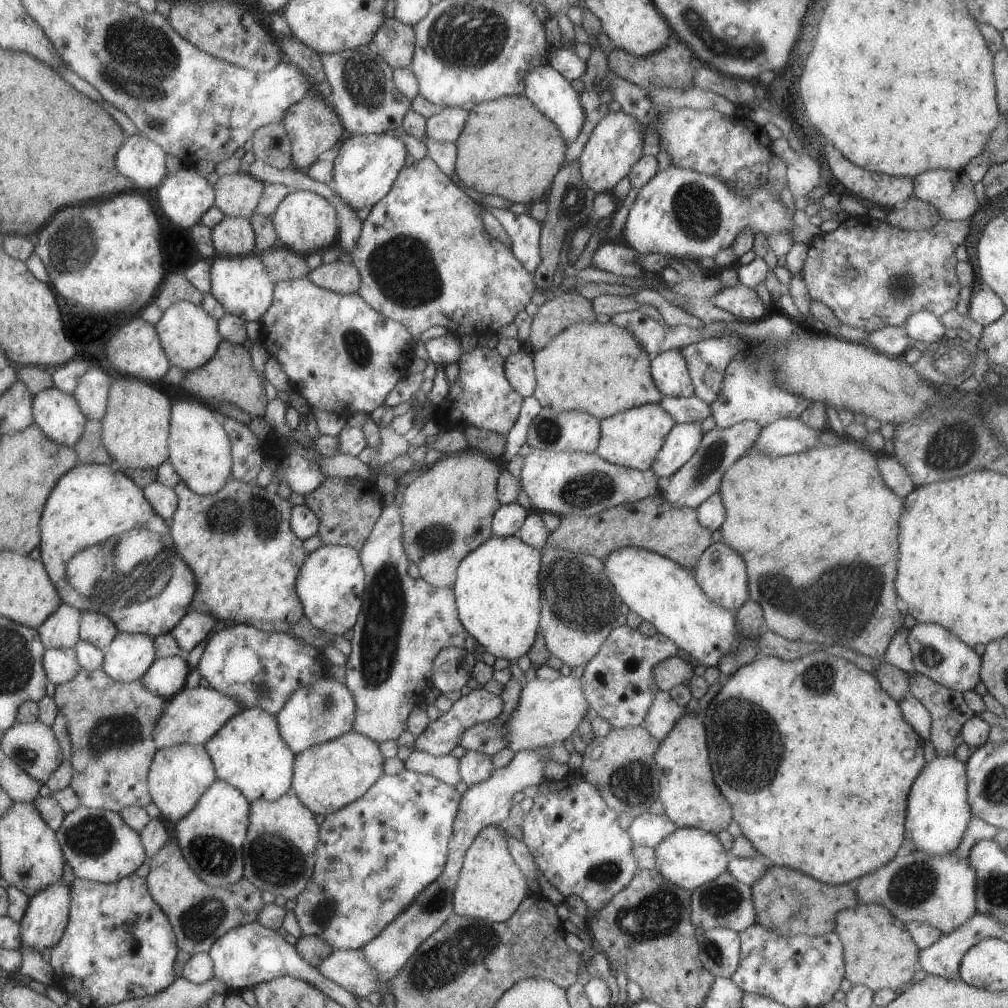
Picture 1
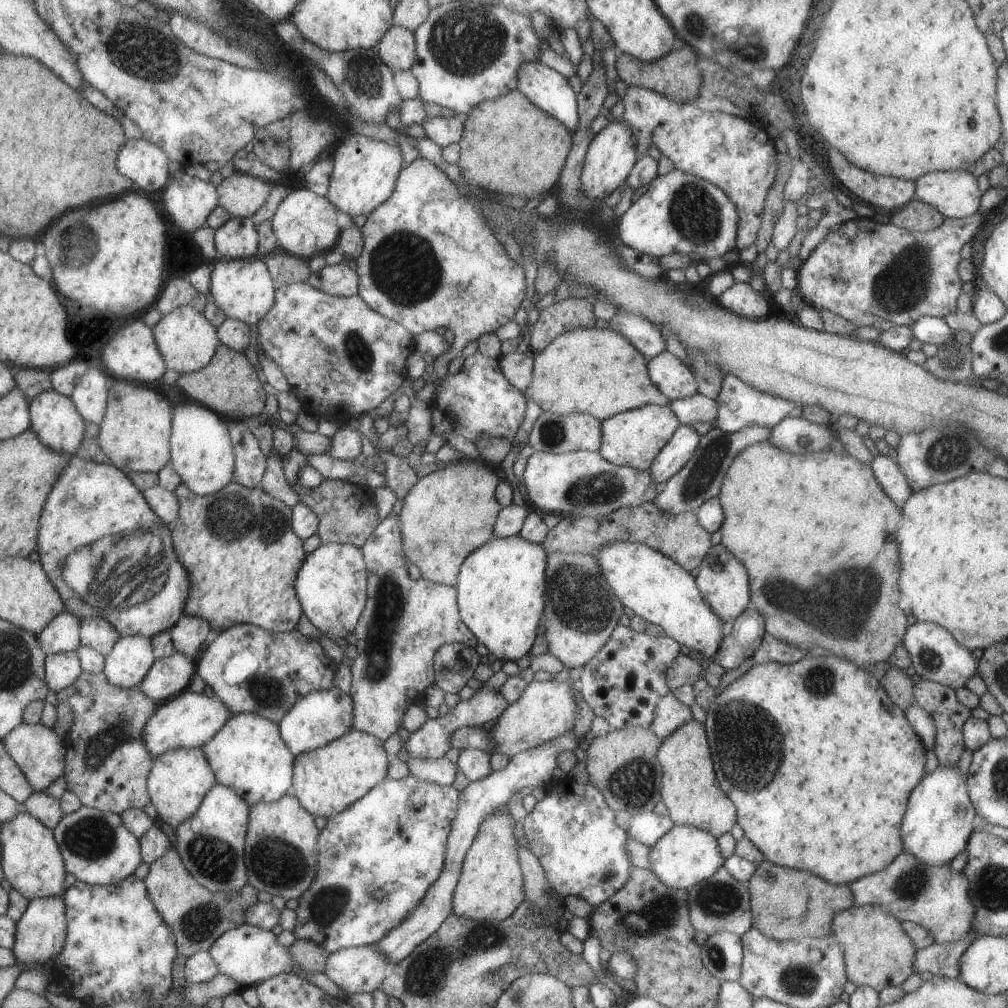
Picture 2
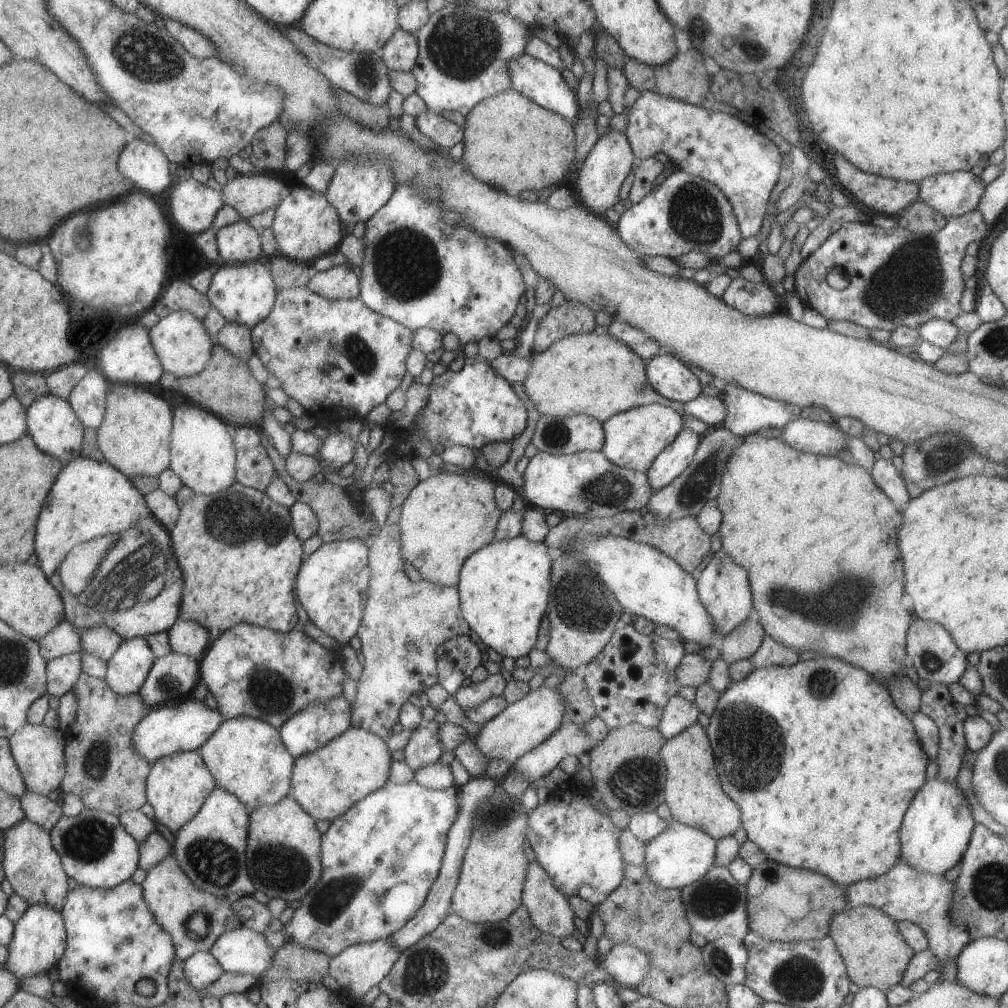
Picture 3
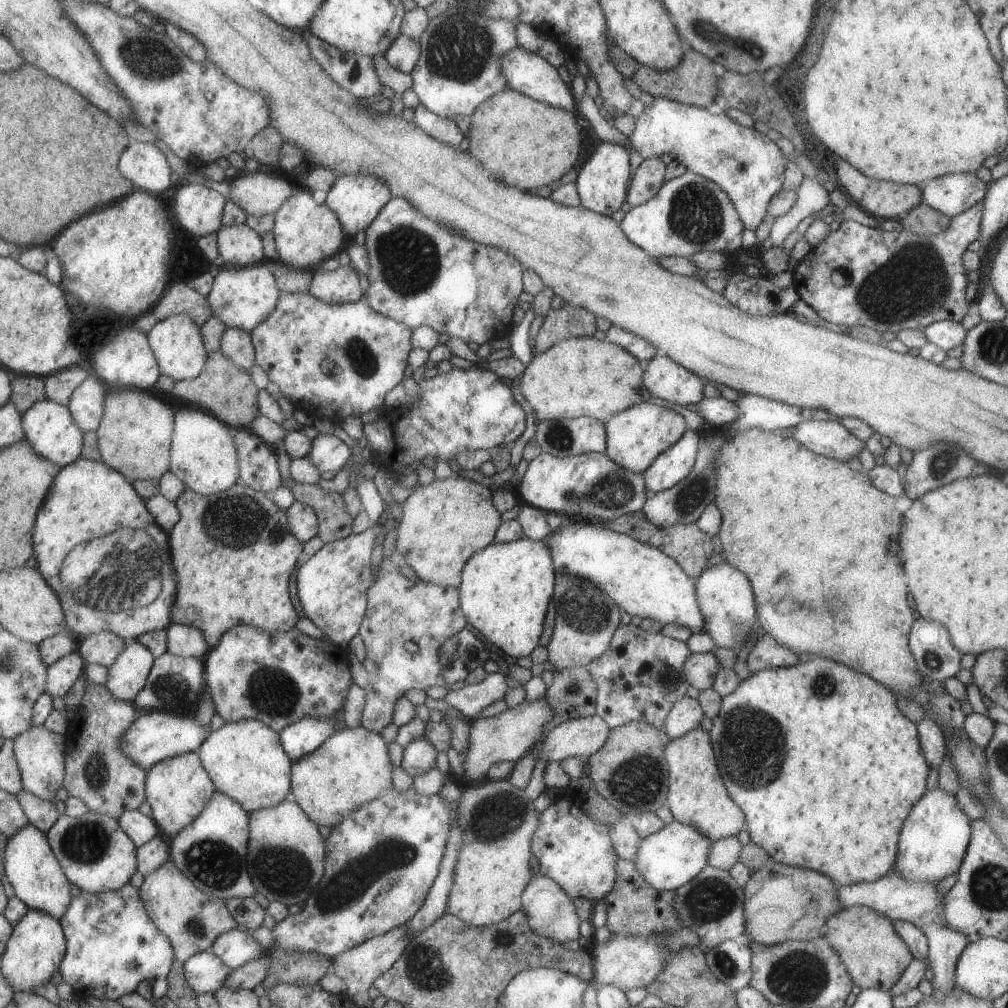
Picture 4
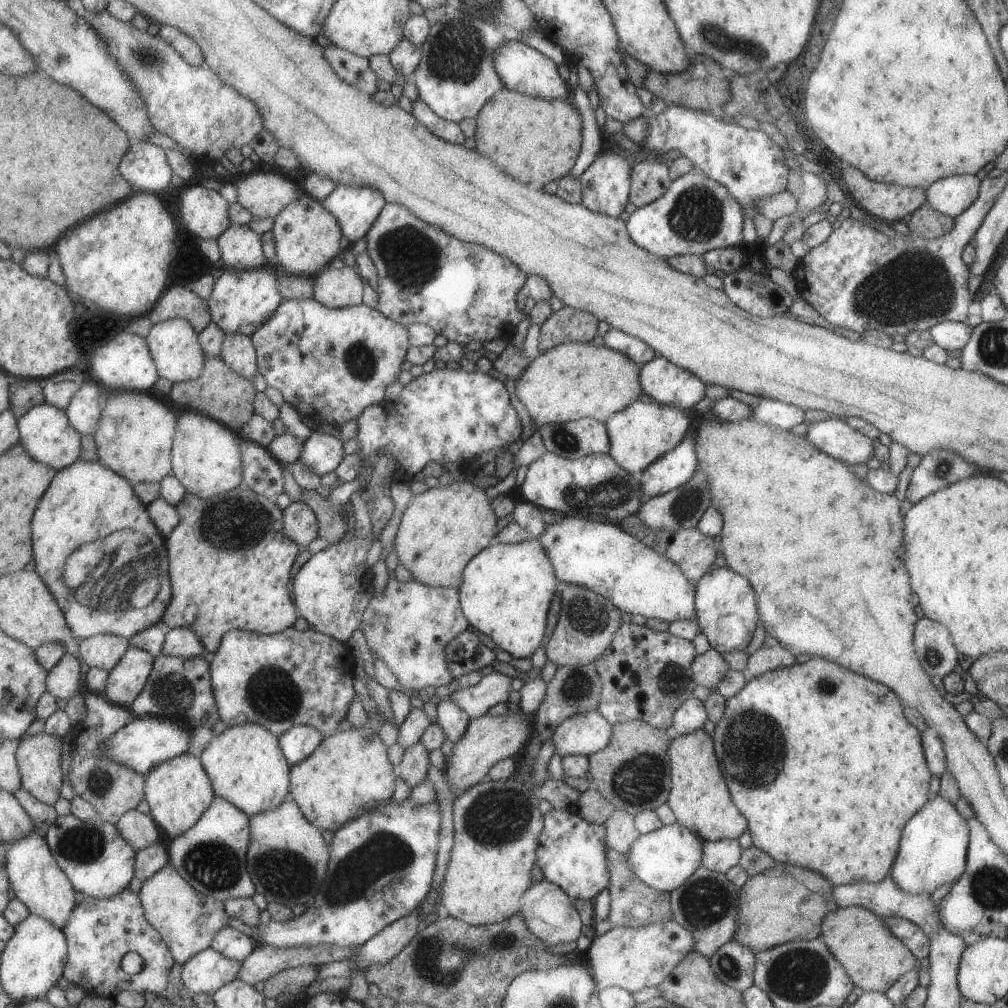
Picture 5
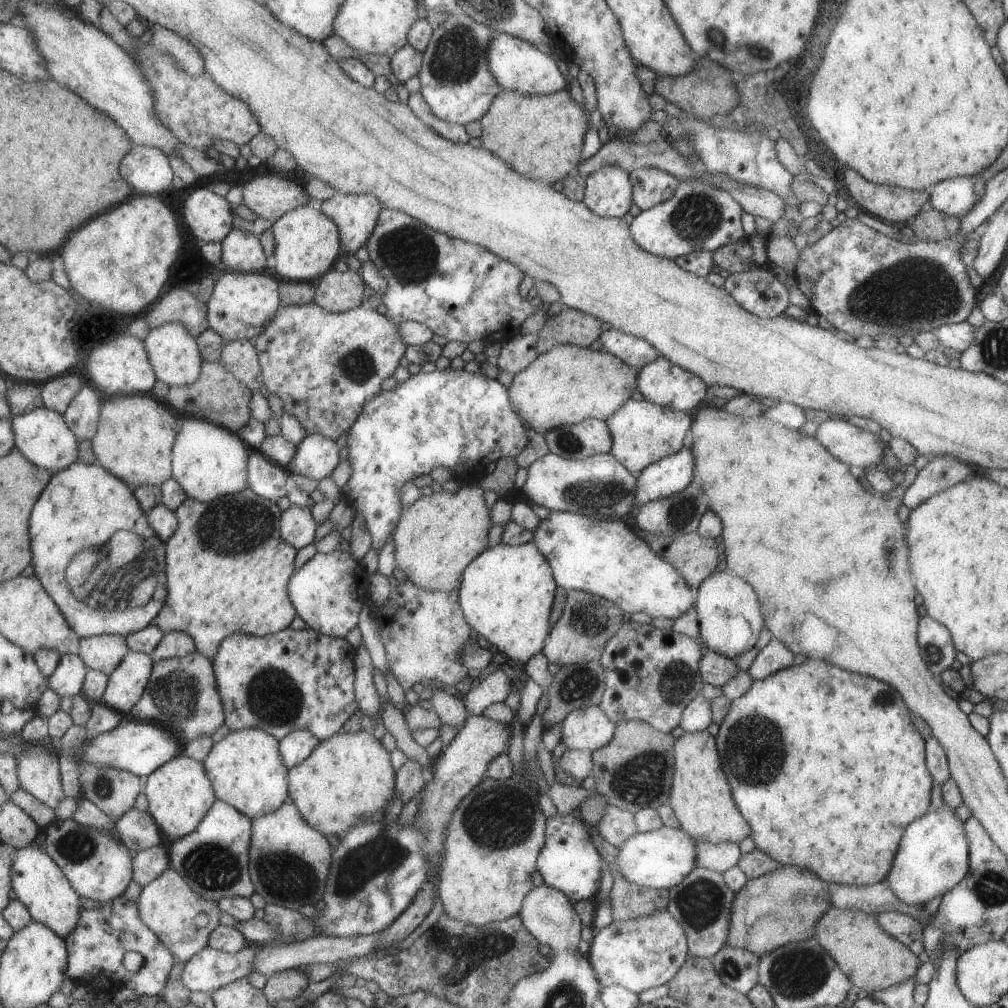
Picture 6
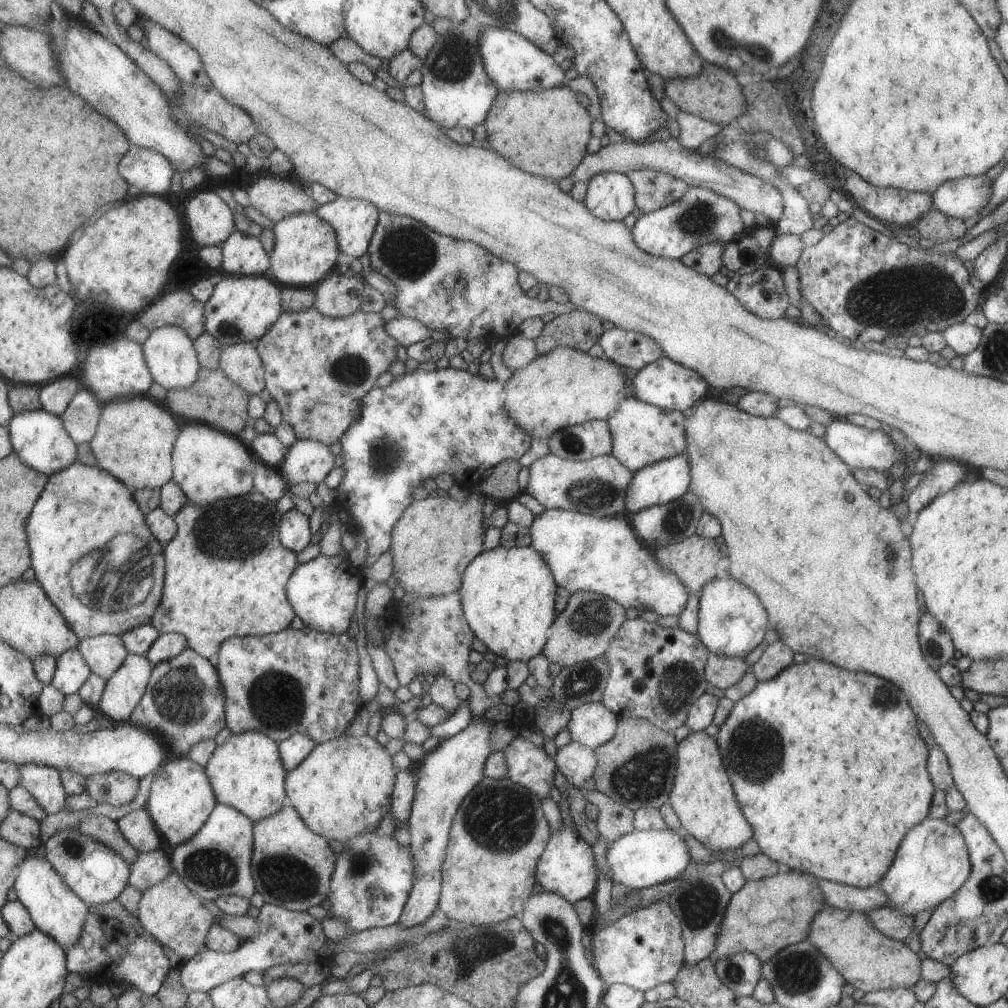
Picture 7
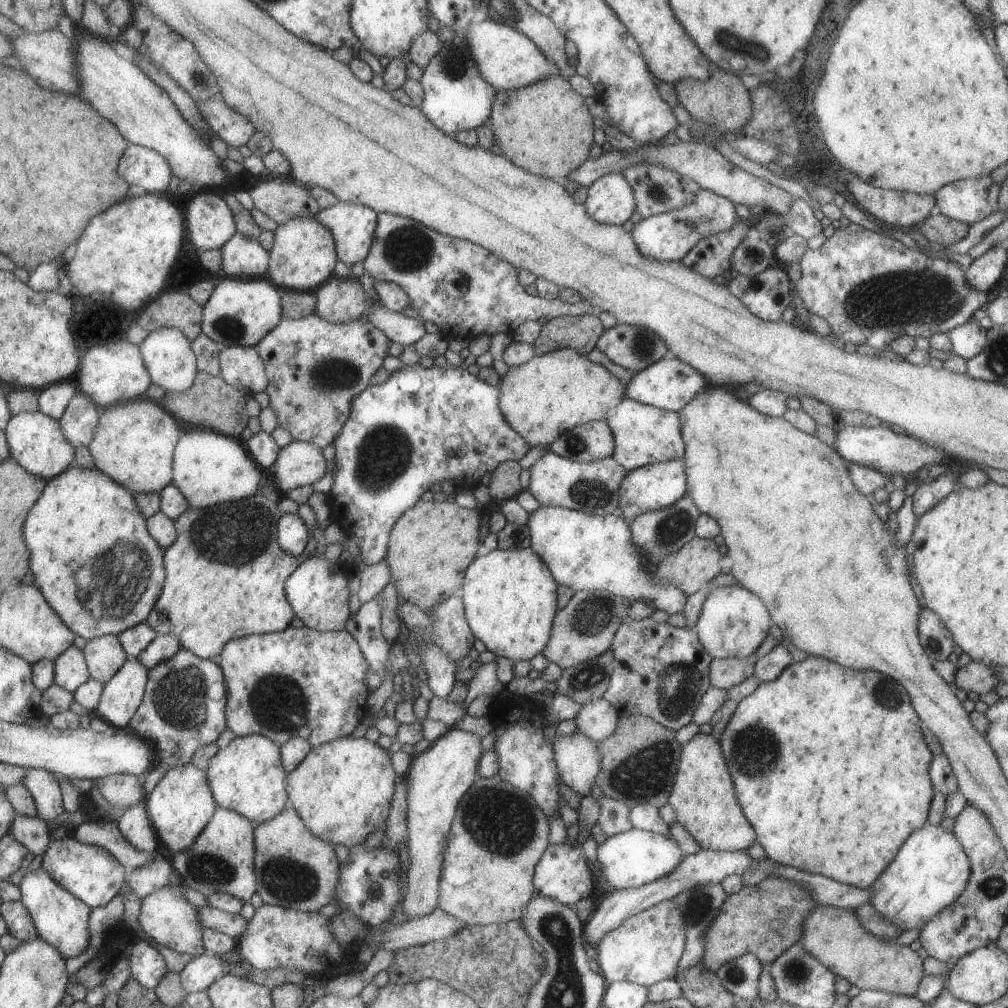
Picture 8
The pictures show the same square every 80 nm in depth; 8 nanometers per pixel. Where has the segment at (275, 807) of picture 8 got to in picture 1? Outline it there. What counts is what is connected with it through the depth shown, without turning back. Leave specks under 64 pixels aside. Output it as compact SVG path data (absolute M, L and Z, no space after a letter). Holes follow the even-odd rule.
M241 708L235 716L227 719L215 734L204 742L203 748L211 759L216 778L239 790L249 804L259 799L275 801L282 794L291 792L294 752L283 742L275 717L263 712L260 708Z

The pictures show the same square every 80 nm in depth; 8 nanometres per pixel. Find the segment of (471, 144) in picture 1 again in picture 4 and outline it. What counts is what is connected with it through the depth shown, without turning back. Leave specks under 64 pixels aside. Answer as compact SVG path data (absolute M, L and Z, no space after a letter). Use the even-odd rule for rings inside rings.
M505 88L479 102L473 111L467 135L470 138L468 152L483 162L481 166L493 178L501 178L505 184L521 190L533 190L553 180L558 181L567 170L577 164L583 136L584 126L576 113L533 100L516 90Z

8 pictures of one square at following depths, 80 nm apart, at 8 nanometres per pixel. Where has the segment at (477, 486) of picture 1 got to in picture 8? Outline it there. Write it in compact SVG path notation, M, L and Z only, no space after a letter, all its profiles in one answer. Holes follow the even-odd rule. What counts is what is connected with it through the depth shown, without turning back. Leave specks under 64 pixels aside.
M452 499L443 502L419 500L399 515L390 530L384 559L388 564L390 582L404 602L415 604L425 612L450 596L461 597L465 569L475 558L475 551L479 544L480 519L480 508L462 508Z

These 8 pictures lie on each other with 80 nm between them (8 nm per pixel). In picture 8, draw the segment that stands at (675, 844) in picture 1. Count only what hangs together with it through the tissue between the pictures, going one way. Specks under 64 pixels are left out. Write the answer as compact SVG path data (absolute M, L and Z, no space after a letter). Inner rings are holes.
M635 828L608 836L595 847L595 858L599 864L599 875L596 879L607 882L608 891L635 888L654 881L670 873L681 862L683 856L682 850L670 835L666 838L662 834Z

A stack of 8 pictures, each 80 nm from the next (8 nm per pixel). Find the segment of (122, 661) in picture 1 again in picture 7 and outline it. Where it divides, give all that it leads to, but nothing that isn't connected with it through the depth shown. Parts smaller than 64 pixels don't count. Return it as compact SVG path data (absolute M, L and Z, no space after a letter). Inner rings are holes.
M127 655L121 666L115 670L111 678L106 680L104 689L96 706L97 712L109 718L114 724L127 723L131 713L145 692L152 664L143 655Z

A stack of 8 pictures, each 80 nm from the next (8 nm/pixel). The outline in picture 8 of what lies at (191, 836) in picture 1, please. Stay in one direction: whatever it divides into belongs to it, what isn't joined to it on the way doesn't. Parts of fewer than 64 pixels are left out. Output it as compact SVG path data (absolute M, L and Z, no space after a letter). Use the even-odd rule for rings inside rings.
M215 807L211 820L197 835L193 844L184 851L172 854L174 877L204 897L213 893L225 893L243 902L256 893L254 875L254 824L236 812ZM169 883L140 899L138 922L142 932L157 944L179 954L190 954L192 958L195 958L205 952L201 940L203 928L198 924L197 913L196 907L189 904L189 902L185 902L176 888L171 889Z

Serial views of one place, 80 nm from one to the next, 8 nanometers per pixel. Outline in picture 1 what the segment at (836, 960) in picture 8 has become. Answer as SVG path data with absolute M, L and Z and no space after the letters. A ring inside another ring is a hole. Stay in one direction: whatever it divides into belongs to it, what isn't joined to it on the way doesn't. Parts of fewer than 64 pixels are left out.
M858 903L850 909L840 910L834 916L834 931L842 944L844 977L852 985L865 985L873 992L879 989L902 988L912 983L915 973L920 970L918 948L905 928L904 922L897 920L884 906L873 903Z

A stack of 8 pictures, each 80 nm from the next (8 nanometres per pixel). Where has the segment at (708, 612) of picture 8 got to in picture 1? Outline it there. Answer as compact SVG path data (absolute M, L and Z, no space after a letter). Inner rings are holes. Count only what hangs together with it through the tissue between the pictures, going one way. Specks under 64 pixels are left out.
M718 541L711 543L700 554L695 568L695 582L703 591L703 594L715 605L731 612L737 612L738 608L748 599L748 576L743 560L739 554L735 554L732 548Z

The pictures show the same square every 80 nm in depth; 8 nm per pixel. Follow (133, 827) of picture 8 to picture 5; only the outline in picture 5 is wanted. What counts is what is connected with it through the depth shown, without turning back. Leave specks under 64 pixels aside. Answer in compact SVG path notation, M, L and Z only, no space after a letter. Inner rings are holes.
M129 810L116 823L117 833L133 850L141 850L151 842L158 842L159 832L149 814L141 814L139 810Z

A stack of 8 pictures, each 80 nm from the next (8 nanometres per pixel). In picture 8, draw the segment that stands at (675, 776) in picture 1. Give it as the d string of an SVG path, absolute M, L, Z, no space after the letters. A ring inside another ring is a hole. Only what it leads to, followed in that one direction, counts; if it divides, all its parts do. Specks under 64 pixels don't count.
M697 733L691 740L681 745L678 769L668 798L668 804L676 814L675 821L687 830L691 838L703 850L747 852L755 842L756 834L737 802L732 778L727 763L724 761L719 741L712 734Z

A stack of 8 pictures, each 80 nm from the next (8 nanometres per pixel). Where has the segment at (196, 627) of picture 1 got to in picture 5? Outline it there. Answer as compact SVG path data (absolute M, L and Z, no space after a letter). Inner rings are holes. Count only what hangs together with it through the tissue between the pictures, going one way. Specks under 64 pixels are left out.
M186 627L171 628L165 629L160 654L177 658L200 657L205 655L205 648L195 632Z

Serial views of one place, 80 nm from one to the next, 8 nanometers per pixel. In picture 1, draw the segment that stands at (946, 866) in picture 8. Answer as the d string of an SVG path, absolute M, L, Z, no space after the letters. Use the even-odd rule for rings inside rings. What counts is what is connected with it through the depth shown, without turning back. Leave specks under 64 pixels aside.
M954 754L936 756L923 765L910 786L905 816L904 838L913 843L914 851L938 857L952 853L959 846L973 815L966 791L966 768Z

